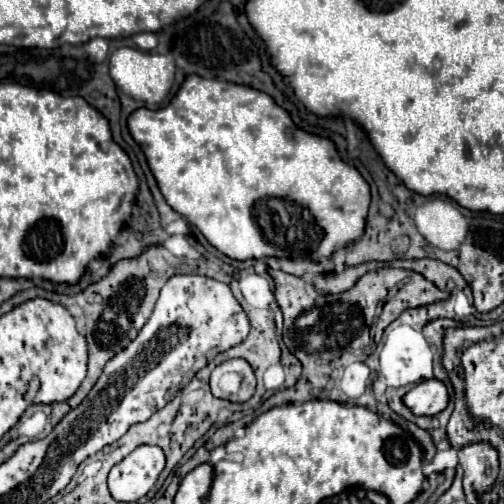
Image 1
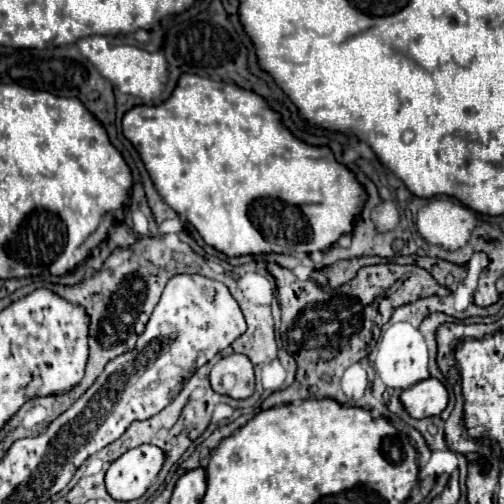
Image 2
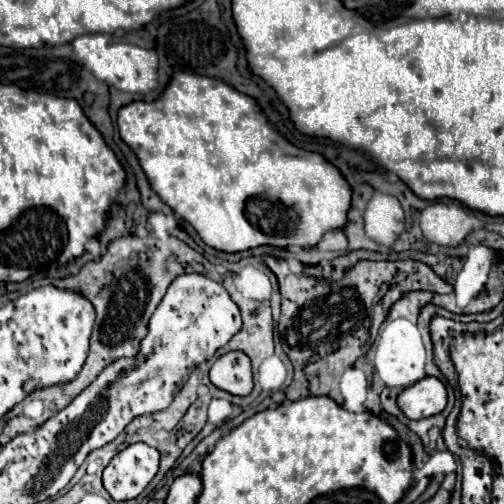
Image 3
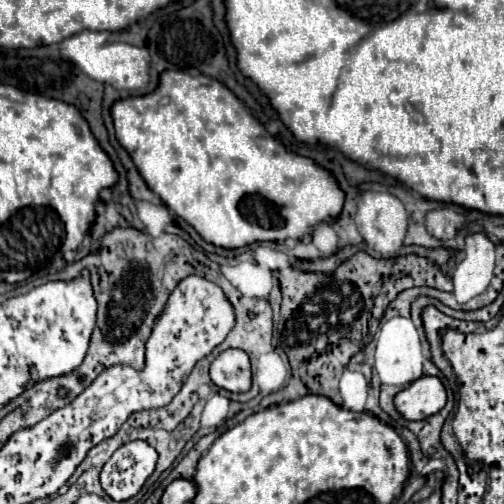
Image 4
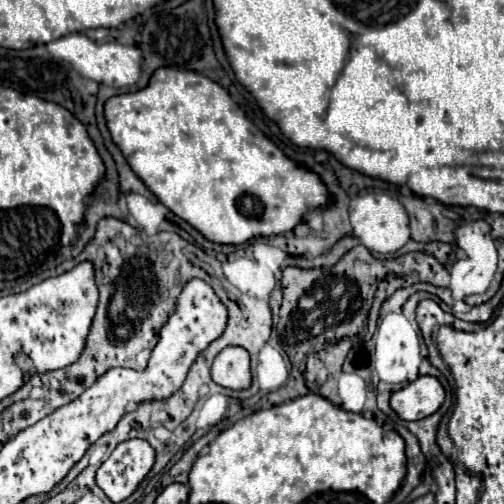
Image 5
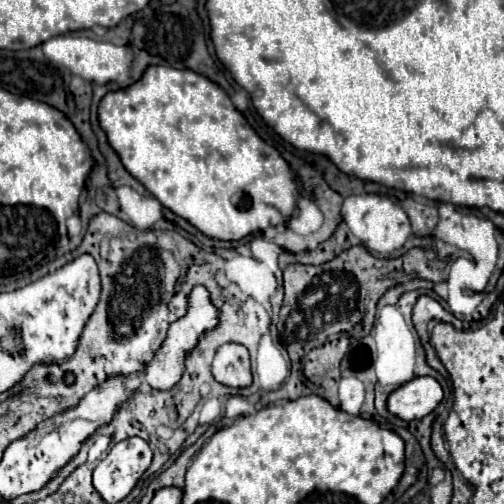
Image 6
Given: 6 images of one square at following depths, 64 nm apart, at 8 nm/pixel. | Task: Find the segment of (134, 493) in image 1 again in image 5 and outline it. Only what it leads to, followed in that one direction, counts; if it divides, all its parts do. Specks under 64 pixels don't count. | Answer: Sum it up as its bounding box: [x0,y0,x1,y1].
[96,438,154,502]

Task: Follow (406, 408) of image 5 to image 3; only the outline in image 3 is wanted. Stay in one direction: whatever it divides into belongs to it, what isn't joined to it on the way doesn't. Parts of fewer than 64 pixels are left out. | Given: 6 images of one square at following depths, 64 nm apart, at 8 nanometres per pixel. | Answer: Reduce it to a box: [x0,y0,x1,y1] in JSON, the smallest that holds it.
[398,376,446,420]

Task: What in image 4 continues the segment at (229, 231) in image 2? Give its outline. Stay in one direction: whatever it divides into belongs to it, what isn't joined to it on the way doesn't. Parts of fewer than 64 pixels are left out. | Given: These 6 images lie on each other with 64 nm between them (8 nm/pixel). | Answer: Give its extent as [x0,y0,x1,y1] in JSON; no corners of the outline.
[112,70,346,250]

